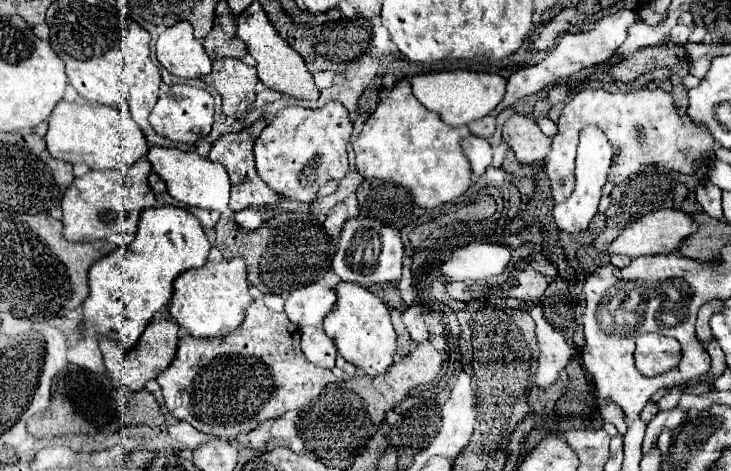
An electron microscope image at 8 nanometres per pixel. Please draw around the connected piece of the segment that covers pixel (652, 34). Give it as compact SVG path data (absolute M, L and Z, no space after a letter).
M685 3L681 5L675 12L670 12L670 18L660 26L660 28L652 28L644 22L636 22L634 26L630 26L630 32L628 32L628 38L626 42L618 48L618 54L620 56L628 56L636 50L642 50L646 46L652 46L652 44L658 44L662 40L666 40L670 36L670 30L672 26L677 24L677 20L681 13L690 10L691 3Z

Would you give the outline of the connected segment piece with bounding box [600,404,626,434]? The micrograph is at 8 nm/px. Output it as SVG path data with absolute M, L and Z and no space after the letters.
M608 404L608 408L602 408L602 410L600 410L600 414L602 414L604 422L614 424L614 426L616 426L616 430L618 430L620 434L624 434L624 432L626 432L626 422L624 422L624 418L620 416L620 408L616 408L616 404Z

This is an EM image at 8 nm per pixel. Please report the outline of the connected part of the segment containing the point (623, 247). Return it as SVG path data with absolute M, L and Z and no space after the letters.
M656 210L650 212L646 216L642 216L638 222L634 222L632 226L628 226L608 248L610 254L626 254L630 258L636 256L658 256L658 254L674 254L680 250L682 242L692 236L696 232L698 224L692 220L690 214L682 212L682 210Z

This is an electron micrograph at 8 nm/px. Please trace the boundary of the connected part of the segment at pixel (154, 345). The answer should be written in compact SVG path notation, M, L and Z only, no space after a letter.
M166 318L152 320L152 324L148 324L148 328L140 336L138 344L130 352L120 352L118 344L112 344L112 340L100 340L100 350L102 350L102 356L104 356L106 372L114 380L122 382L126 388L130 388L134 392L142 390L148 380L156 378L174 360L176 346L178 346L178 330L180 330L180 326L174 320L166 320Z

